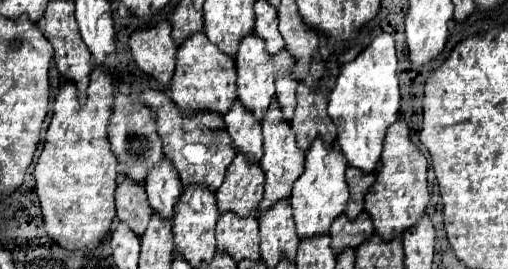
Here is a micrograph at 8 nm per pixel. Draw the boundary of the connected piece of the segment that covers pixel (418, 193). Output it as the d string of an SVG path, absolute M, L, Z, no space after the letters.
M399 114L397 122L387 128L387 136L383 142L383 154L377 168L377 180L365 196L365 210L371 214L375 230L383 234L383 238L391 240L395 234L401 234L425 212L429 206L429 190L427 190L427 160L421 150L409 138L409 126Z

